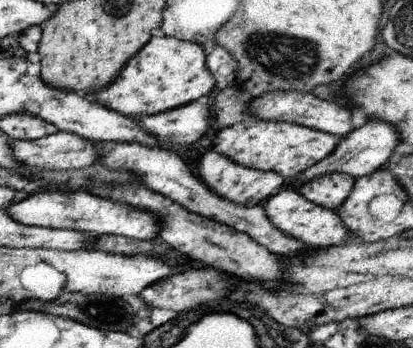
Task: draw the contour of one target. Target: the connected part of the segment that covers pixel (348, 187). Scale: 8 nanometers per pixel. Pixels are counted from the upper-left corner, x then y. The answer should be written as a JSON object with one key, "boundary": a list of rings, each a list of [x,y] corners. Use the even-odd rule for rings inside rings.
{"boundary":[[[326,173],[304,183],[300,187],[300,193],[324,209],[336,211],[342,205],[342,201],[346,201],[346,197],[350,195],[354,181],[354,177],[344,173]]]}

